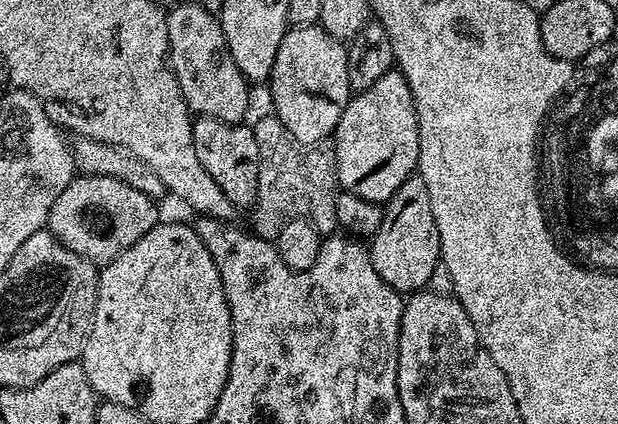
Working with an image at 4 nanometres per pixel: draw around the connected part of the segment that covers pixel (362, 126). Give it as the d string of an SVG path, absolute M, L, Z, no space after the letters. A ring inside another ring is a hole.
M399 70L382 74L370 90L355 93L349 99L346 110L342 110L342 118L338 118L338 126L334 133L334 151L336 153L336 179L343 191L368 200L371 204L383 205L406 182L408 176L417 171L420 163L420 135L418 134L418 118L414 110L414 98L410 94L410 86Z

